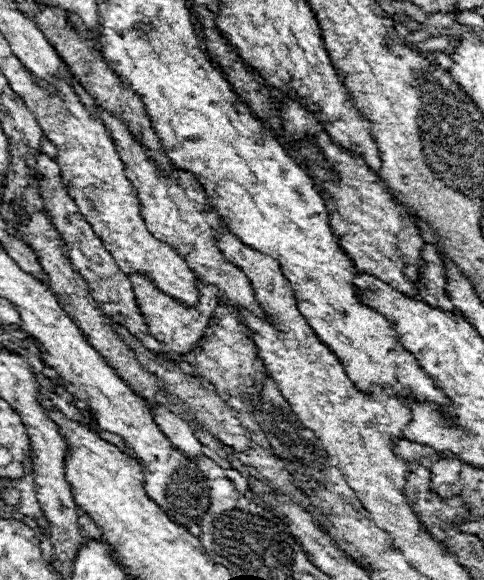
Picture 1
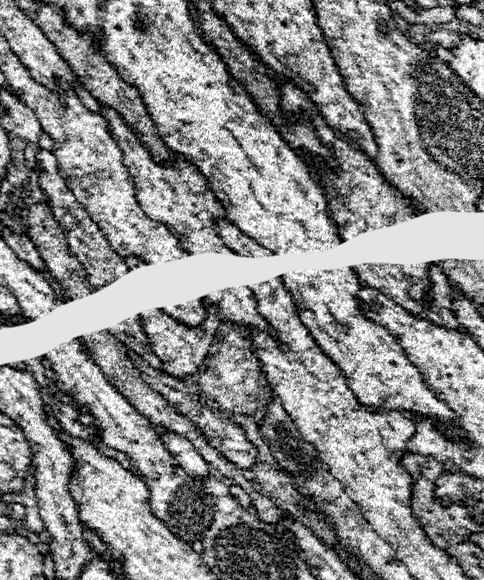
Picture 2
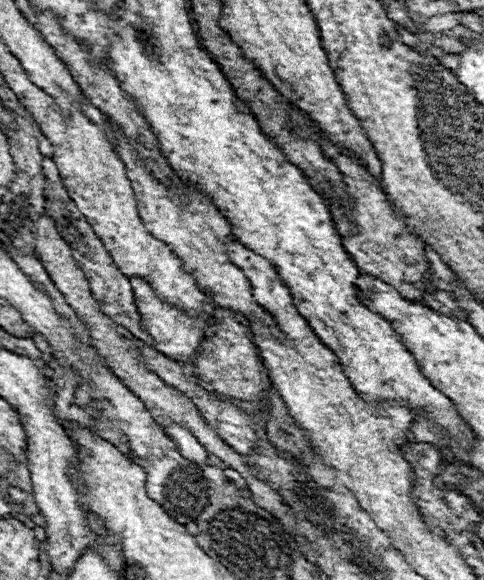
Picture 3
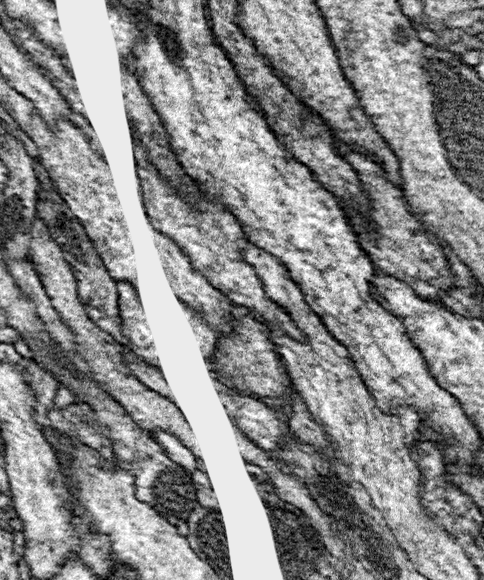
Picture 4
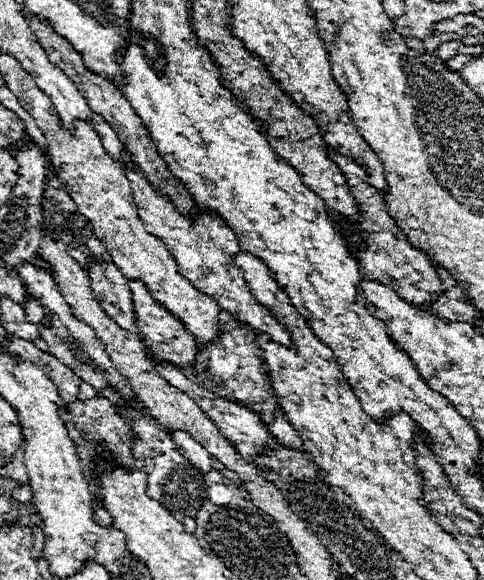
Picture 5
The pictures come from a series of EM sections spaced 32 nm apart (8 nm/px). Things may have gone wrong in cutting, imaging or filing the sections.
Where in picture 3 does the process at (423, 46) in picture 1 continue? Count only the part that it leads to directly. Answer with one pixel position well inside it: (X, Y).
(450, 45)

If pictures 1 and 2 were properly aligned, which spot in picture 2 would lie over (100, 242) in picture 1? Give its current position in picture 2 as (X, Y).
(97, 228)

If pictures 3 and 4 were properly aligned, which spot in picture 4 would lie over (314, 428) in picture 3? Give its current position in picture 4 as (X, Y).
(333, 424)

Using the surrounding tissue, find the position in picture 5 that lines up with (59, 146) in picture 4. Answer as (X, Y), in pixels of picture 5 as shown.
(72, 143)

